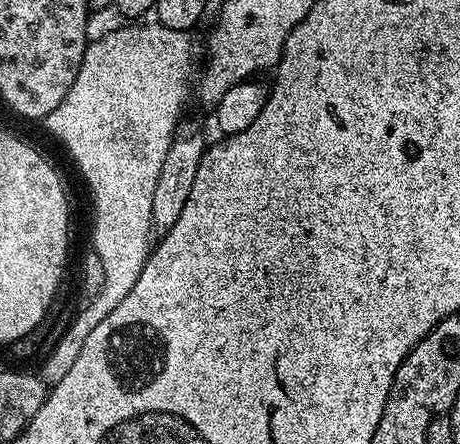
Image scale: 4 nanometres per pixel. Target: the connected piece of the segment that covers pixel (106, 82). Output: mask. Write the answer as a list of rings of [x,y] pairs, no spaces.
[[[142,24],[124,25],[128,26],[102,35],[97,42],[96,39],[89,41],[84,53],[84,59],[82,60],[82,68],[78,68],[78,76],[74,80],[70,92],[66,92],[66,100],[62,100],[62,104],[58,104],[58,108],[54,108],[54,112],[50,112],[42,120],[42,126],[45,126],[64,145],[65,152],[72,157],[73,164],[80,169],[80,174],[84,177],[84,182],[88,185],[89,192],[92,193],[92,246],[90,246],[90,250],[91,253],[98,256],[98,260],[102,260],[102,288],[99,294],[91,295],[88,303],[77,314],[75,311],[74,317],[68,323],[68,331],[64,333],[62,340],[58,340],[58,344],[52,349],[51,354],[43,359],[42,366],[44,366],[44,370],[42,369],[42,377],[45,383],[48,384],[55,384],[58,380],[62,380],[62,376],[66,376],[66,372],[70,372],[74,360],[78,360],[78,355],[82,353],[82,344],[86,344],[86,336],[90,336],[90,332],[94,332],[94,328],[98,328],[98,324],[102,324],[102,320],[106,320],[106,316],[110,316],[110,312],[114,312],[114,308],[118,308],[118,304],[122,304],[122,300],[126,300],[126,295],[130,293],[130,288],[134,288],[142,268],[149,261],[150,249],[148,250],[148,241],[154,238],[152,229],[154,188],[158,184],[158,172],[162,172],[162,164],[166,161],[166,152],[170,152],[170,144],[172,143],[176,127],[180,125],[185,117],[184,81],[188,78],[189,35],[185,31],[171,30],[159,24],[151,24],[152,26],[138,26]]]

